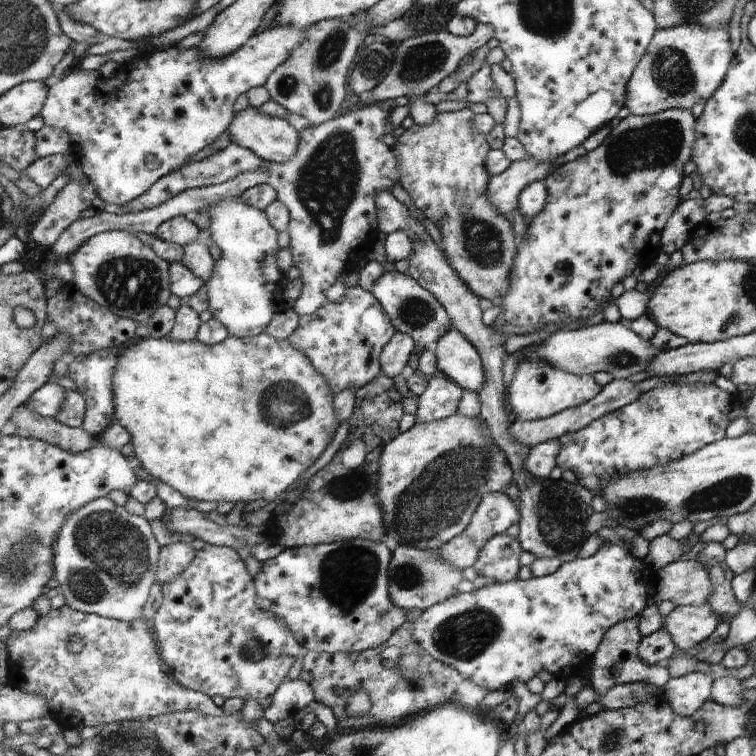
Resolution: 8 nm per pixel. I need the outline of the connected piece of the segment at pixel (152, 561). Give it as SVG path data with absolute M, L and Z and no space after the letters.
M102 497L80 508L64 524L63 534L56 544L55 579L61 585L60 591L67 604L77 611L133 622L142 618L142 606L146 604L154 574L158 570L158 554L160 546L154 540L146 518L130 514L108 497Z

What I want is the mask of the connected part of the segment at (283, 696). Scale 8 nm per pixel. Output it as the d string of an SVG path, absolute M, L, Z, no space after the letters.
M284 678L272 695L272 703L268 707L265 718L274 724L287 717L288 714L308 707L308 704L313 701L314 691L308 683L300 678Z

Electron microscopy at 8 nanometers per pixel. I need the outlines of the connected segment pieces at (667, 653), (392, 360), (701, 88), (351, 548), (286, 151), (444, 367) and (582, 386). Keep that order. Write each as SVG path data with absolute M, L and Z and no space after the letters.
M664 628L650 636L641 637L640 644L638 644L638 656L648 666L663 665L676 653L676 650L675 641Z
M396 332L394 339L383 348L380 358L382 366L382 374L389 378L395 378L403 372L408 365L408 360L414 351L414 342L412 336L408 336L406 332Z
M681 24L660 28L660 36L652 41L648 56L640 60L640 68L628 84L628 110L636 116L653 115L660 111L680 108L690 110L696 102L708 100L730 68L734 58L728 29L708 30L699 24Z
M360 538L324 543L316 546L290 547L284 549L274 558L265 560L255 575L255 586L259 592L259 606L264 612L272 612L272 614L276 614L276 616L280 616L282 620L286 621L288 628L295 634L299 643L309 651L312 650L316 653L328 653L331 655L343 652L370 651L371 648L380 647L384 644L384 642L394 634L394 631L398 630L398 628L406 622L406 610L400 608L399 605L391 599L390 566L393 554L394 552L390 549L390 546L384 544L382 540L372 541Z
M248 106L246 110L235 112L235 119L232 120L231 126L228 128L230 141L240 145L242 148L252 149L263 161L270 162L286 162L288 158L292 158L298 150L298 138L300 133L290 126L286 119L276 116L266 116L262 114L258 108Z
M458 329L448 331L434 346L439 374L464 390L480 392L486 382L478 349Z
M534 358L532 362L520 360L517 364L510 387L506 388L505 398L513 420L528 422L558 415L568 408L579 407L580 404L594 399L602 390L603 386L598 385L593 376L574 376L564 372L564 369L554 368L548 362Z

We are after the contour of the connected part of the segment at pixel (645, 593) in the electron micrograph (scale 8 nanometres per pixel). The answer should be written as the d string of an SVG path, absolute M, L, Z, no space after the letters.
M609 542L590 558L562 563L552 574L488 584L429 606L413 622L413 648L454 668L462 674L462 678L472 680L488 692L499 690L500 686L510 684L514 678L526 683L544 670L565 684L570 676L584 678L589 669L586 663L599 650L608 630L622 620L639 616L648 604L649 591L655 583L656 571L632 554L632 546L628 542Z

